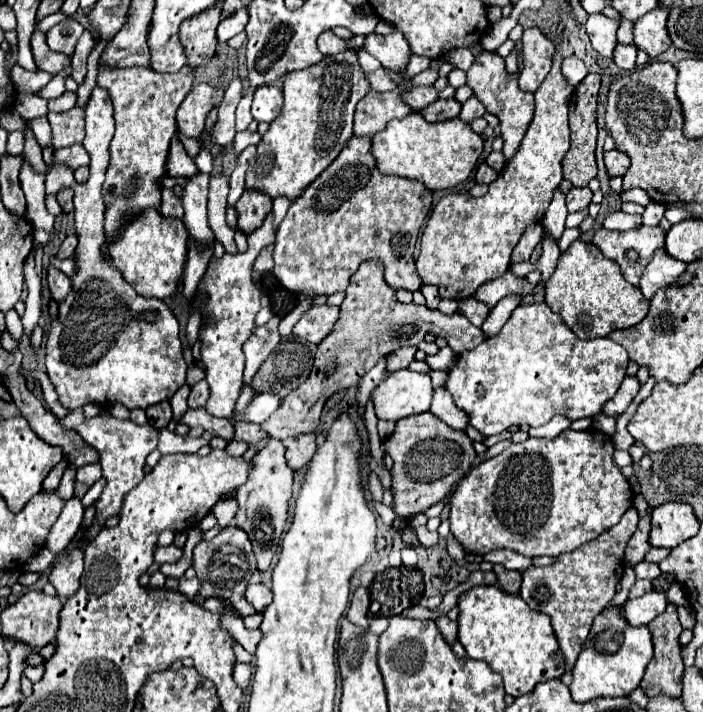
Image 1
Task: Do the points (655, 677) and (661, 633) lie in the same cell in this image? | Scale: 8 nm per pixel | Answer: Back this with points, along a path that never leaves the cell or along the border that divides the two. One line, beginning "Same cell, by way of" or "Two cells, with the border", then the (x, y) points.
Same cell, by way of (658, 655)

